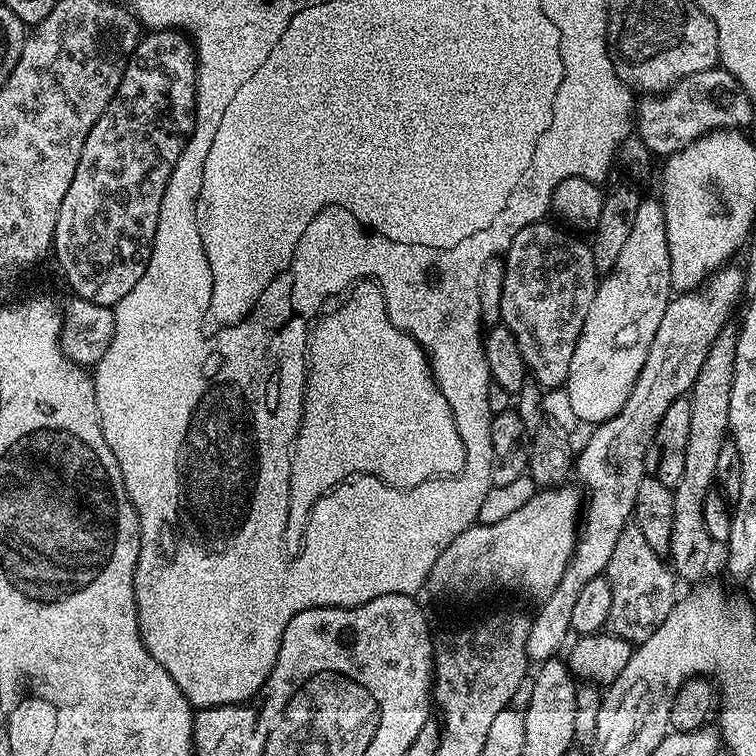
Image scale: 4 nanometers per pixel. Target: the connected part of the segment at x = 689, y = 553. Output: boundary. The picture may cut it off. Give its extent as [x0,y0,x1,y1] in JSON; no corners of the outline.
[668,326,737,581]

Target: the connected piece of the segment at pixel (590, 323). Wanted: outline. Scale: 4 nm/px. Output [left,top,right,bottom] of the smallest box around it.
[566,198,673,426]

